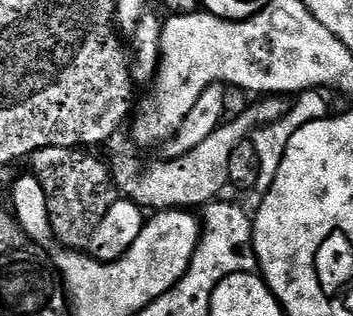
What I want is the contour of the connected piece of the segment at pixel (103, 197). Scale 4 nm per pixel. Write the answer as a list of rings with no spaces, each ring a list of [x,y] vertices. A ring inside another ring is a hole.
[[[45,147],[32,153],[29,158],[31,164],[30,172],[41,183],[41,187],[47,196],[47,206],[54,216],[59,217],[65,210],[65,241],[68,249],[76,251],[84,250],[90,246],[93,233],[97,231],[97,226],[101,224],[101,219],[105,219],[109,207],[117,200],[117,190],[115,182],[111,180],[111,171],[106,160],[98,161],[94,157],[94,152],[84,151],[82,148],[66,149],[65,147]]]

